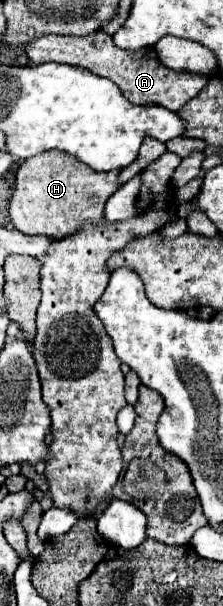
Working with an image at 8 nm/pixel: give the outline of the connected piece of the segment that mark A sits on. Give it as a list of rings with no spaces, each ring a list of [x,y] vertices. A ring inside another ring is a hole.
[[[95,32],[83,38],[65,38],[65,36],[43,36],[27,44],[27,54],[33,64],[43,64],[43,62],[59,62],[59,64],[75,64],[91,70],[97,76],[105,76],[113,80],[129,98],[133,104],[159,104],[167,106],[171,110],[179,110],[185,106],[191,98],[195,98],[203,86],[207,84],[207,76],[203,74],[193,74],[193,72],[179,72],[171,70],[165,64],[159,64],[157,54],[153,48],[141,48],[141,50],[121,50],[113,44],[113,38],[107,32]]]

